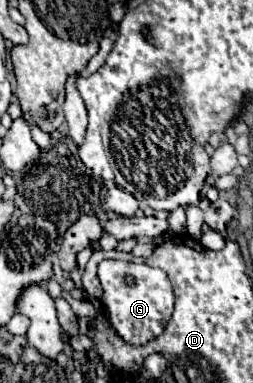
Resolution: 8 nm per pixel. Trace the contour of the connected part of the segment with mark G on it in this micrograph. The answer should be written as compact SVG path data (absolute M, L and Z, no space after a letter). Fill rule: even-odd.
M101 260L97 270L101 288L103 288L103 304L109 314L109 322L115 332L123 338L123 342L133 346L143 346L155 340L169 322L173 314L173 288L167 274L161 268L153 268L147 264L133 264L123 260ZM133 274L137 284L127 286L125 276Z

